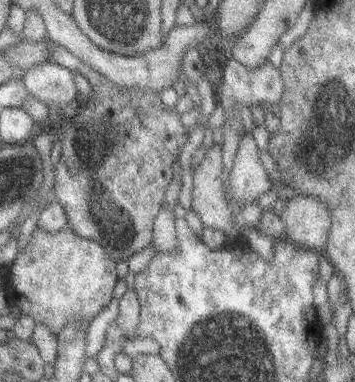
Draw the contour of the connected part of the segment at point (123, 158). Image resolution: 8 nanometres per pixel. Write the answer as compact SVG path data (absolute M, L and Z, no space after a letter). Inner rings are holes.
M46 38L43 42L48 45L48 61L71 72L80 73L89 81L93 94L93 101L80 103L68 125L60 130L61 151L57 164L53 167L54 201L65 212L68 229L97 243L116 262L127 261L130 255L141 251L151 242L152 223L162 207L166 187L172 179L171 165L183 149L189 130L181 125L179 114L174 108L161 107L158 93L117 87L62 47Z

